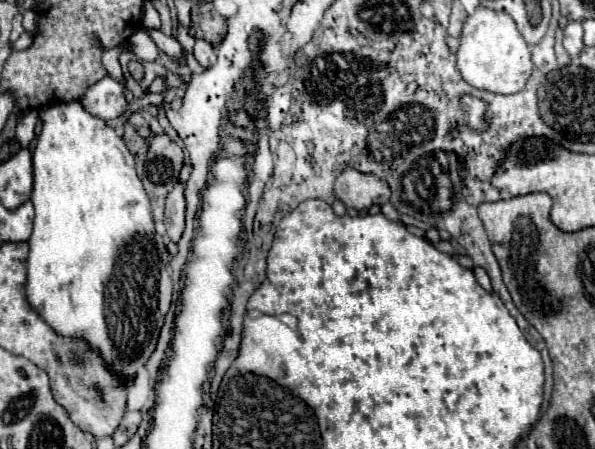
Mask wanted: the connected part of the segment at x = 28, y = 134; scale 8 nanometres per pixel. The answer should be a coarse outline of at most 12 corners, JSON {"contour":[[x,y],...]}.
{"contour":[[32,111],[16,127],[16,141],[28,147],[38,113]]}

